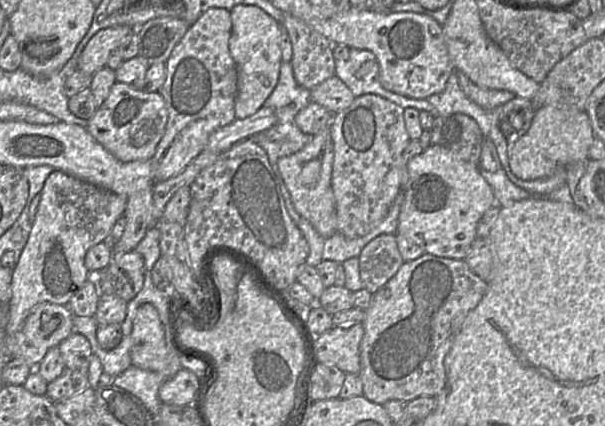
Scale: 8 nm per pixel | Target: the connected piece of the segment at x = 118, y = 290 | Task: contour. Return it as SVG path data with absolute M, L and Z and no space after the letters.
M132 251L121 255L119 258L113 258L112 253L111 263L98 272L91 272L92 279L89 281L95 284L99 296L117 296L129 302L134 299L143 288L146 272L144 258L140 253Z

